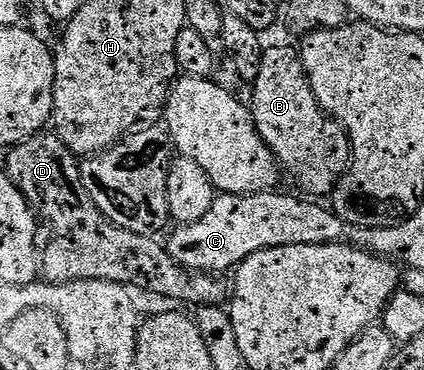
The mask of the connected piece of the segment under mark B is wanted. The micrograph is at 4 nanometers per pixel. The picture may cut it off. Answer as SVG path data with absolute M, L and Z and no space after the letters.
M268 47L261 68L250 89L249 107L257 134L269 146L275 161L308 192L311 198L330 197L340 180L346 177L351 162L351 143L343 127L319 109L320 99L313 82L307 78L303 57L291 48Z

